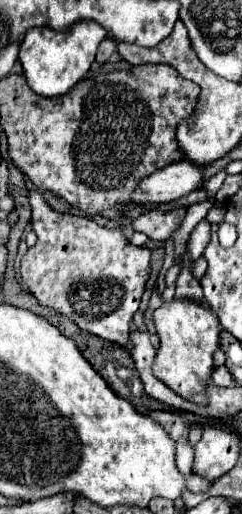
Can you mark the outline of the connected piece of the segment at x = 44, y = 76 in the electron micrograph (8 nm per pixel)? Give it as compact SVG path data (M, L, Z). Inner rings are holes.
M77 21L69 31L53 31L47 27L29 29L19 51L19 61L23 65L23 75L29 81L29 87L37 95L45 97L65 95L89 71L91 63L95 61L97 47L105 35L105 29L101 29L101 25L95 21Z

